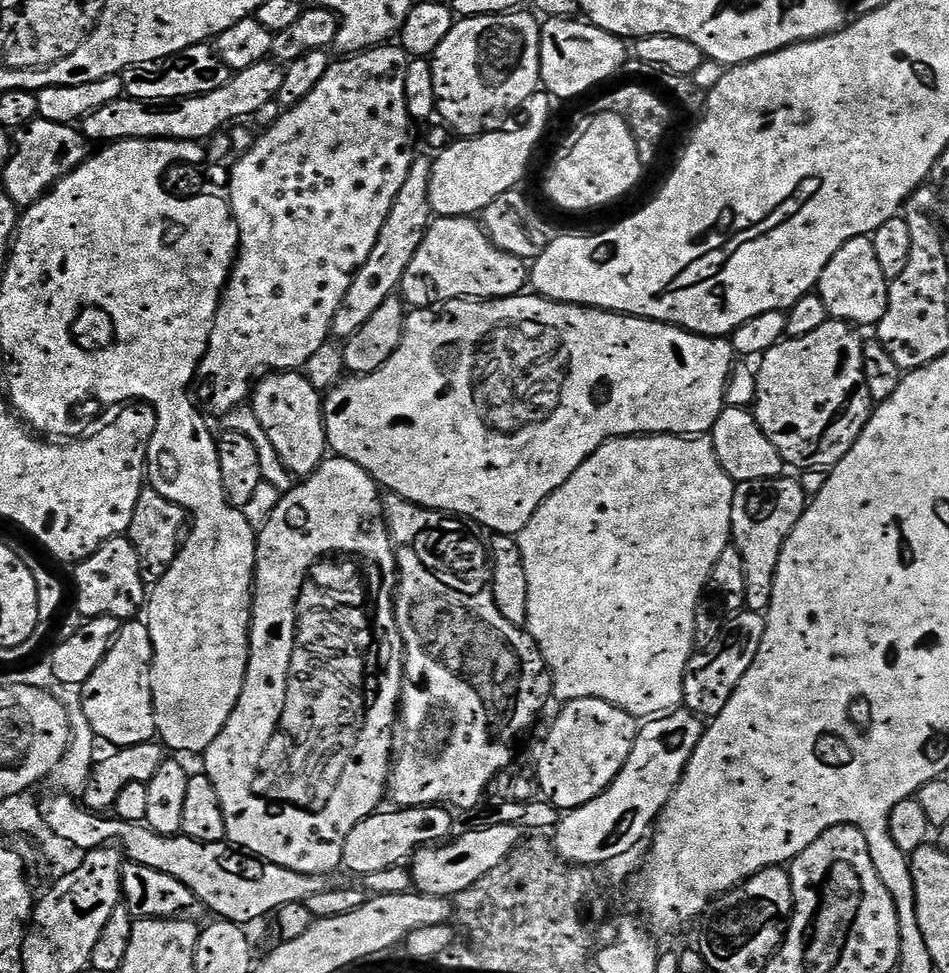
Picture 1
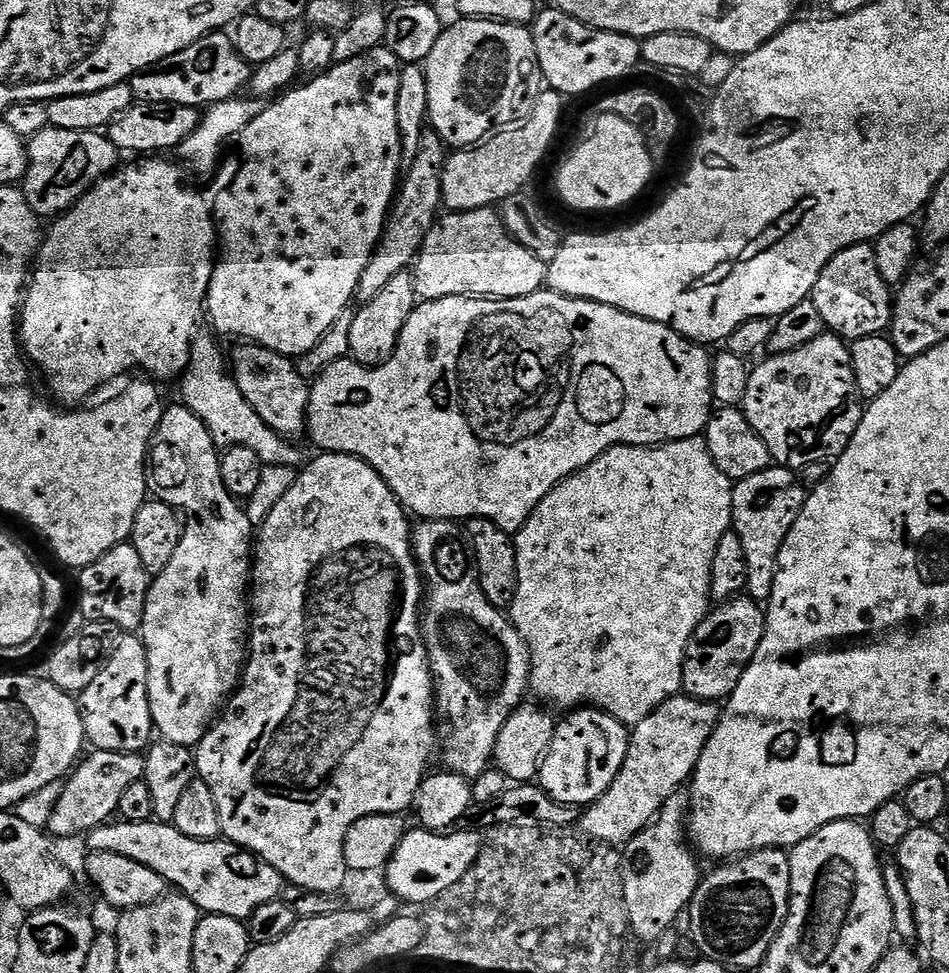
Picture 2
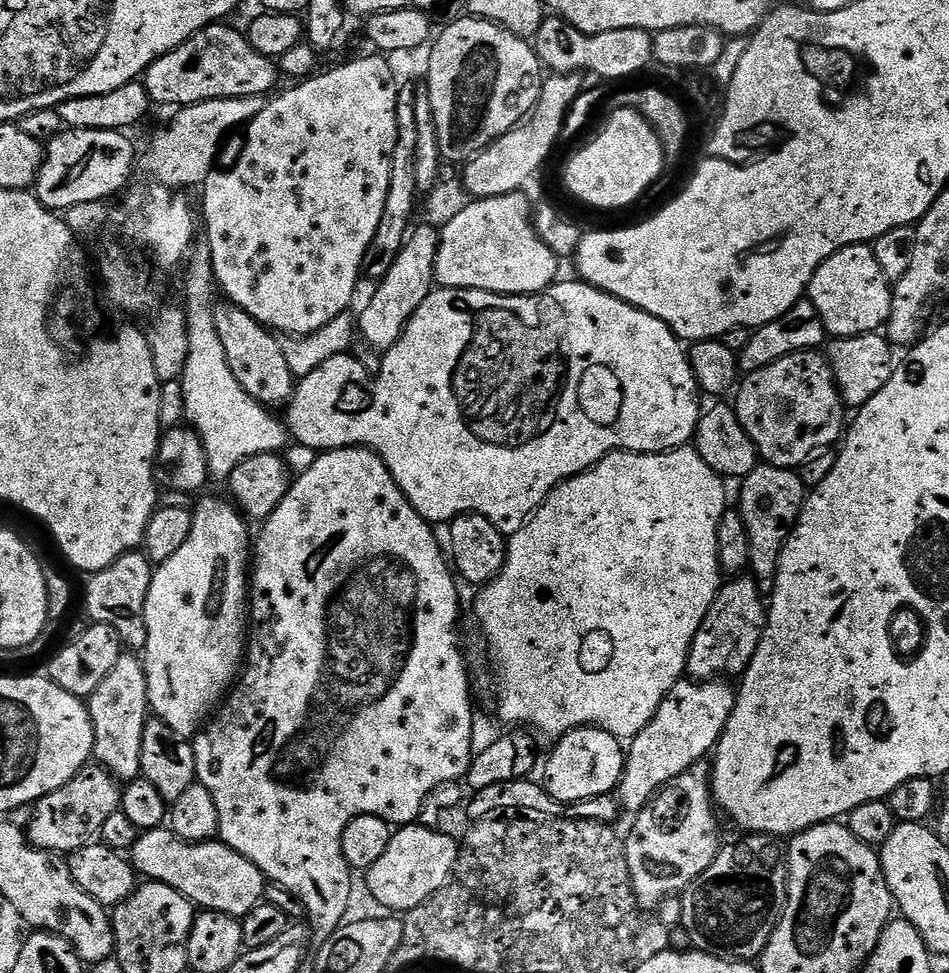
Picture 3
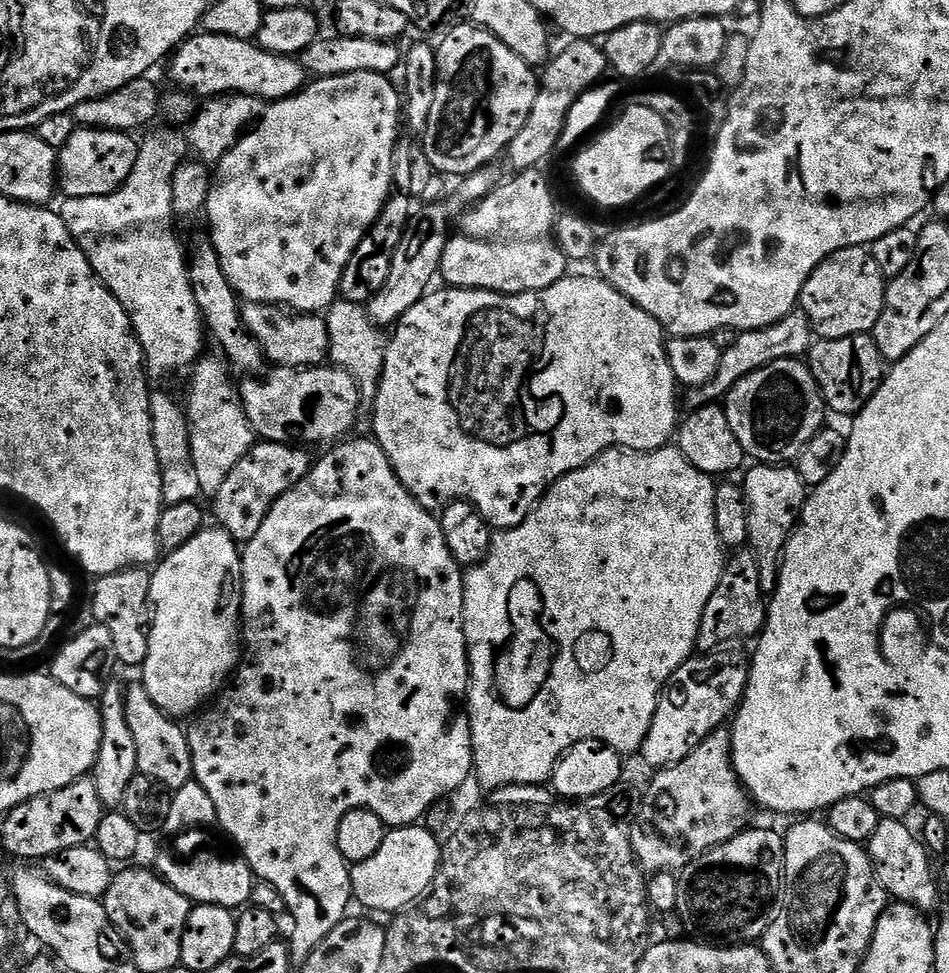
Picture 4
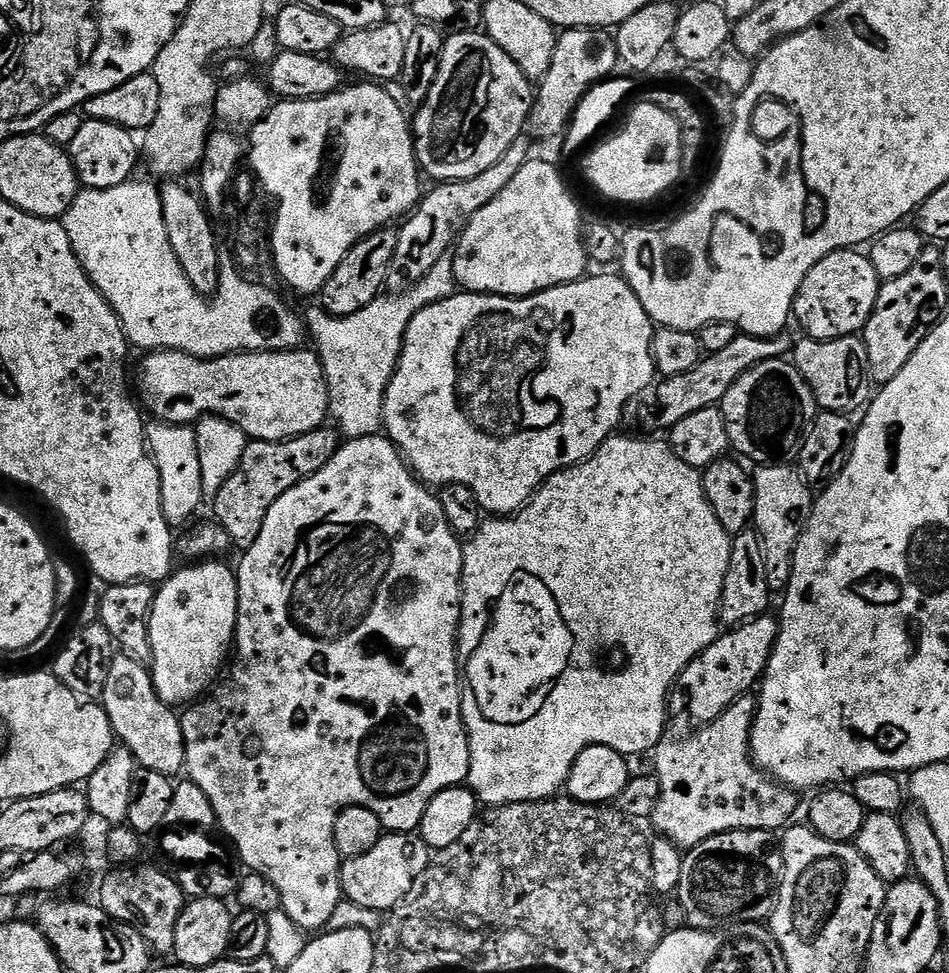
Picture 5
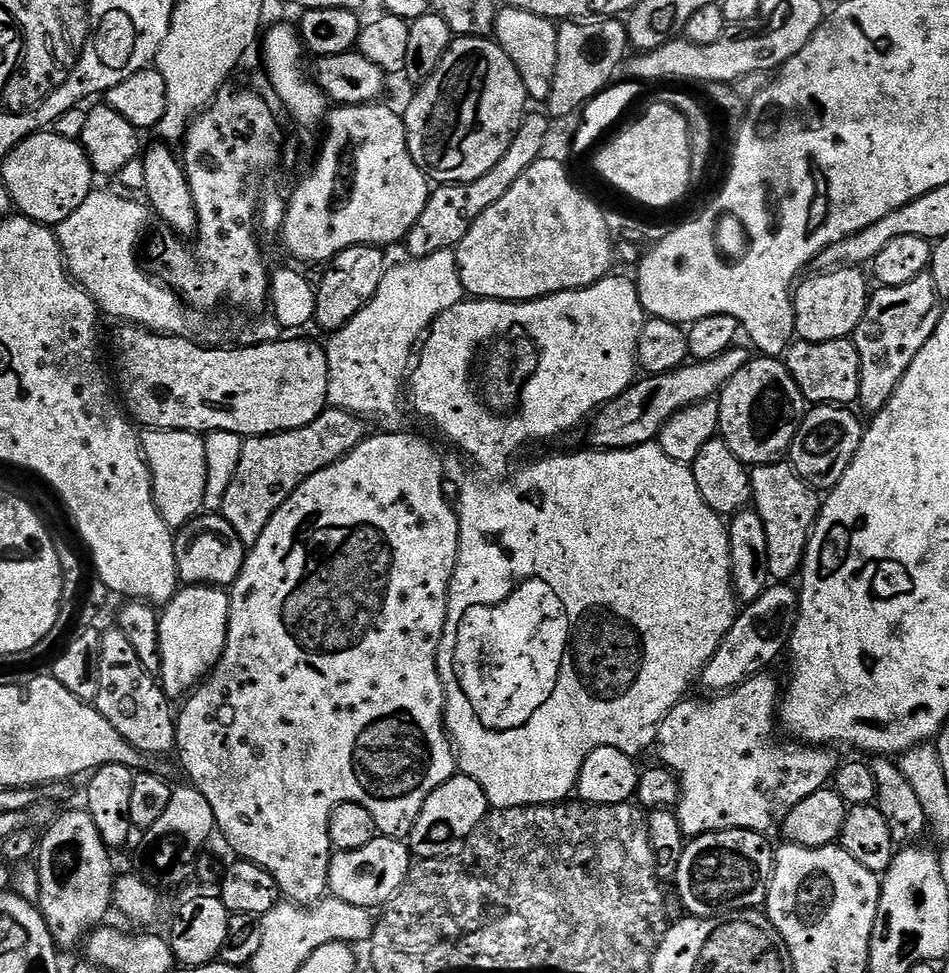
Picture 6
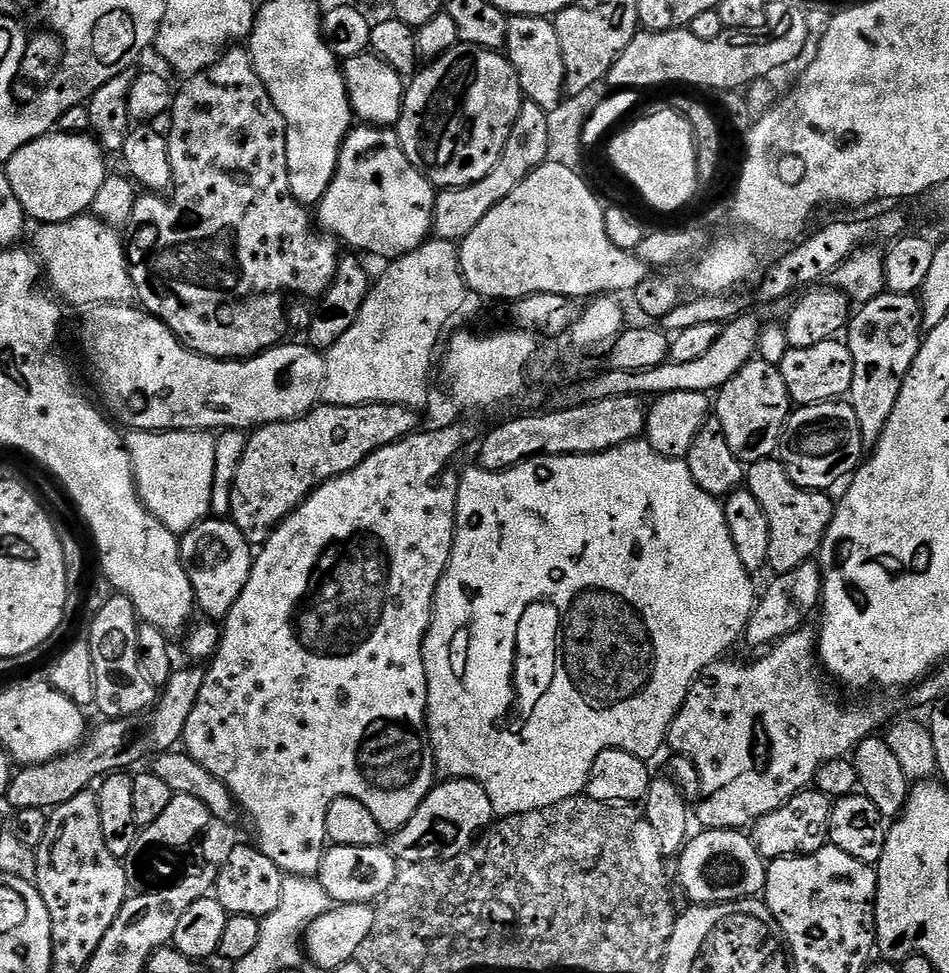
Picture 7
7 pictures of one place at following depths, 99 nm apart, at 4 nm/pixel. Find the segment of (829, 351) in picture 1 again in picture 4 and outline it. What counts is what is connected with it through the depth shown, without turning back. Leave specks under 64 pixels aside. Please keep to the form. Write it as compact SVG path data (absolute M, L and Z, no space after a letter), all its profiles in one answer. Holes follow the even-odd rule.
M803 359L779 360L770 362L770 366L762 366L762 370L754 370L754 374L746 374L742 382L738 382L728 391L722 401L726 418L730 421L730 430L734 430L734 438L742 446L745 457L761 464L791 465L802 454L802 450L825 427L826 405L818 390L818 382L814 382L814 374Z

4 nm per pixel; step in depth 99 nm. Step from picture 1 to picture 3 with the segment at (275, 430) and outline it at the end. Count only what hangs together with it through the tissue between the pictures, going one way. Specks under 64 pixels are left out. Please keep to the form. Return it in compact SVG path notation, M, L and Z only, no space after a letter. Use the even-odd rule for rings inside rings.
M217 303L214 310L214 327L218 329L218 338L222 342L222 347L226 350L226 362L230 362L230 370L234 378L238 378L238 383L242 385L242 390L250 394L259 404L273 406L272 404L287 405L288 399L292 397L294 387L294 377L290 366L286 366L286 354L282 354L280 340L264 325L258 323L246 310L242 310L234 303Z

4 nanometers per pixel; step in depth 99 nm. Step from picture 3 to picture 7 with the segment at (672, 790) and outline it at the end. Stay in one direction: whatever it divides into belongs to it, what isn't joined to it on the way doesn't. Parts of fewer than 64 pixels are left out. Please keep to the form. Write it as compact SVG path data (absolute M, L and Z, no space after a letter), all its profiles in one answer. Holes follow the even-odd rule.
M802 627L794 634L777 640L767 651L757 656L760 657L757 660L750 661L749 664L743 664L740 660L721 658L710 666L706 666L700 672L699 678L690 686L690 694L686 694L686 702L678 710L678 714L668 731L667 747L669 749L672 747L671 751L675 755L685 756L690 759L694 766L697 767L701 778L702 797L699 803L695 805L694 816L695 819L697 816L704 823L703 827L708 830L713 828L726 828L729 830L747 829L758 818L778 810L787 800L794 798L799 792L805 791L815 781L818 770L822 765L831 760L843 760L851 757L862 741L869 739L873 734L879 733L876 731L879 730L880 724L885 723L884 725L887 725L893 719L893 717L891 718L892 708L884 700L876 700L873 704L852 704L847 708L846 705L840 704L838 697L832 696L831 690L828 689L828 684L830 685L829 677L826 675L820 662L818 632L815 627Z

